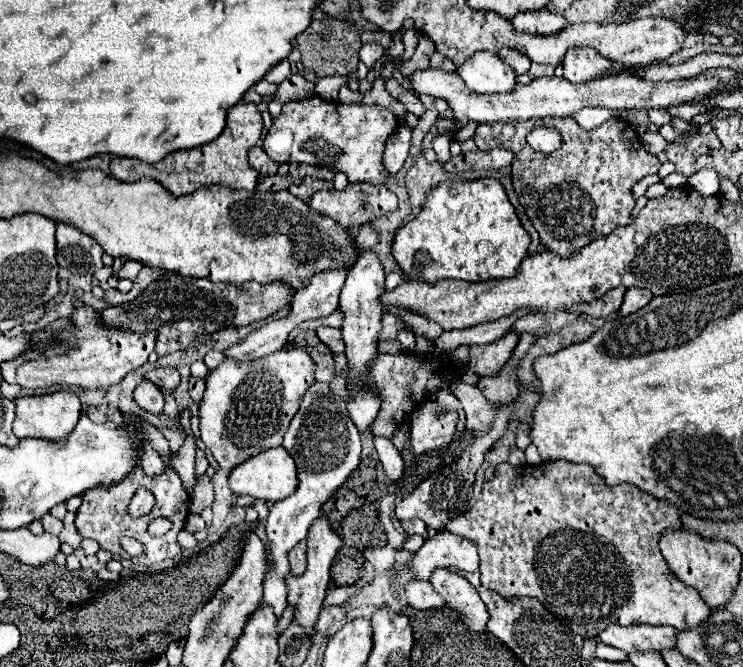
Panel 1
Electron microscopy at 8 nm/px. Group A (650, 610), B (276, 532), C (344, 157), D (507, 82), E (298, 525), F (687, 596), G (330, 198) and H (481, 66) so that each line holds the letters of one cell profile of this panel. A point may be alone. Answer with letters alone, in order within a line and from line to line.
A F
B E
C
D H
G

